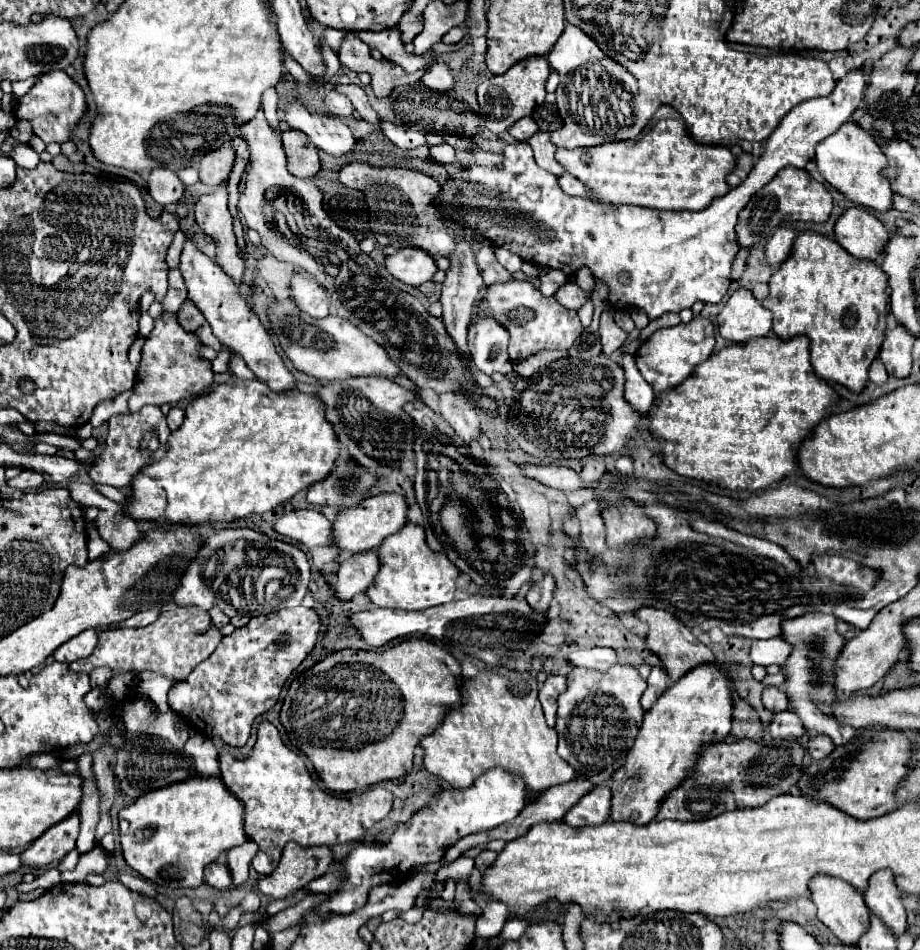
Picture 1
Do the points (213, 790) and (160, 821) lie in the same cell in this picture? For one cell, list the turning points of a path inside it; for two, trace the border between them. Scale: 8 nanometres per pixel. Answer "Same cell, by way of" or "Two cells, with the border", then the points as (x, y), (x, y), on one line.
Same cell, by way of (208, 812), (183, 823), (171, 817)

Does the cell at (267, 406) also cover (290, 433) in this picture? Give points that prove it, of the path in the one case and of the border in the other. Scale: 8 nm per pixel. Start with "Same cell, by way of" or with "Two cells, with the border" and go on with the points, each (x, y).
Same cell, by way of (274, 423)

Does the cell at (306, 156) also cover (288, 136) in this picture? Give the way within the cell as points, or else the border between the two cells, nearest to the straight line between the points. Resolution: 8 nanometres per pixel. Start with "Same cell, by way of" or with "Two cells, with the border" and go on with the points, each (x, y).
Same cell, by way of (304, 156)

